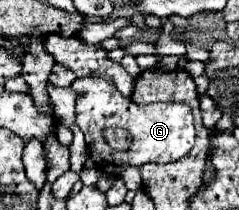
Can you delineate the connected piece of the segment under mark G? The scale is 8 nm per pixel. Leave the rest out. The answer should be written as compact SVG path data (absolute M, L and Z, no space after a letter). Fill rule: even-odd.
M78 77L70 89L78 93L76 99L76 125L86 137L90 159L98 165L104 175L120 175L130 165L144 163L172 163L184 157L194 147L194 125L192 111L186 103L152 103L152 105L136 105L128 97L120 95L118 89L100 77ZM122 127L130 131L134 137L132 147L128 151L114 151L104 141L104 129Z

